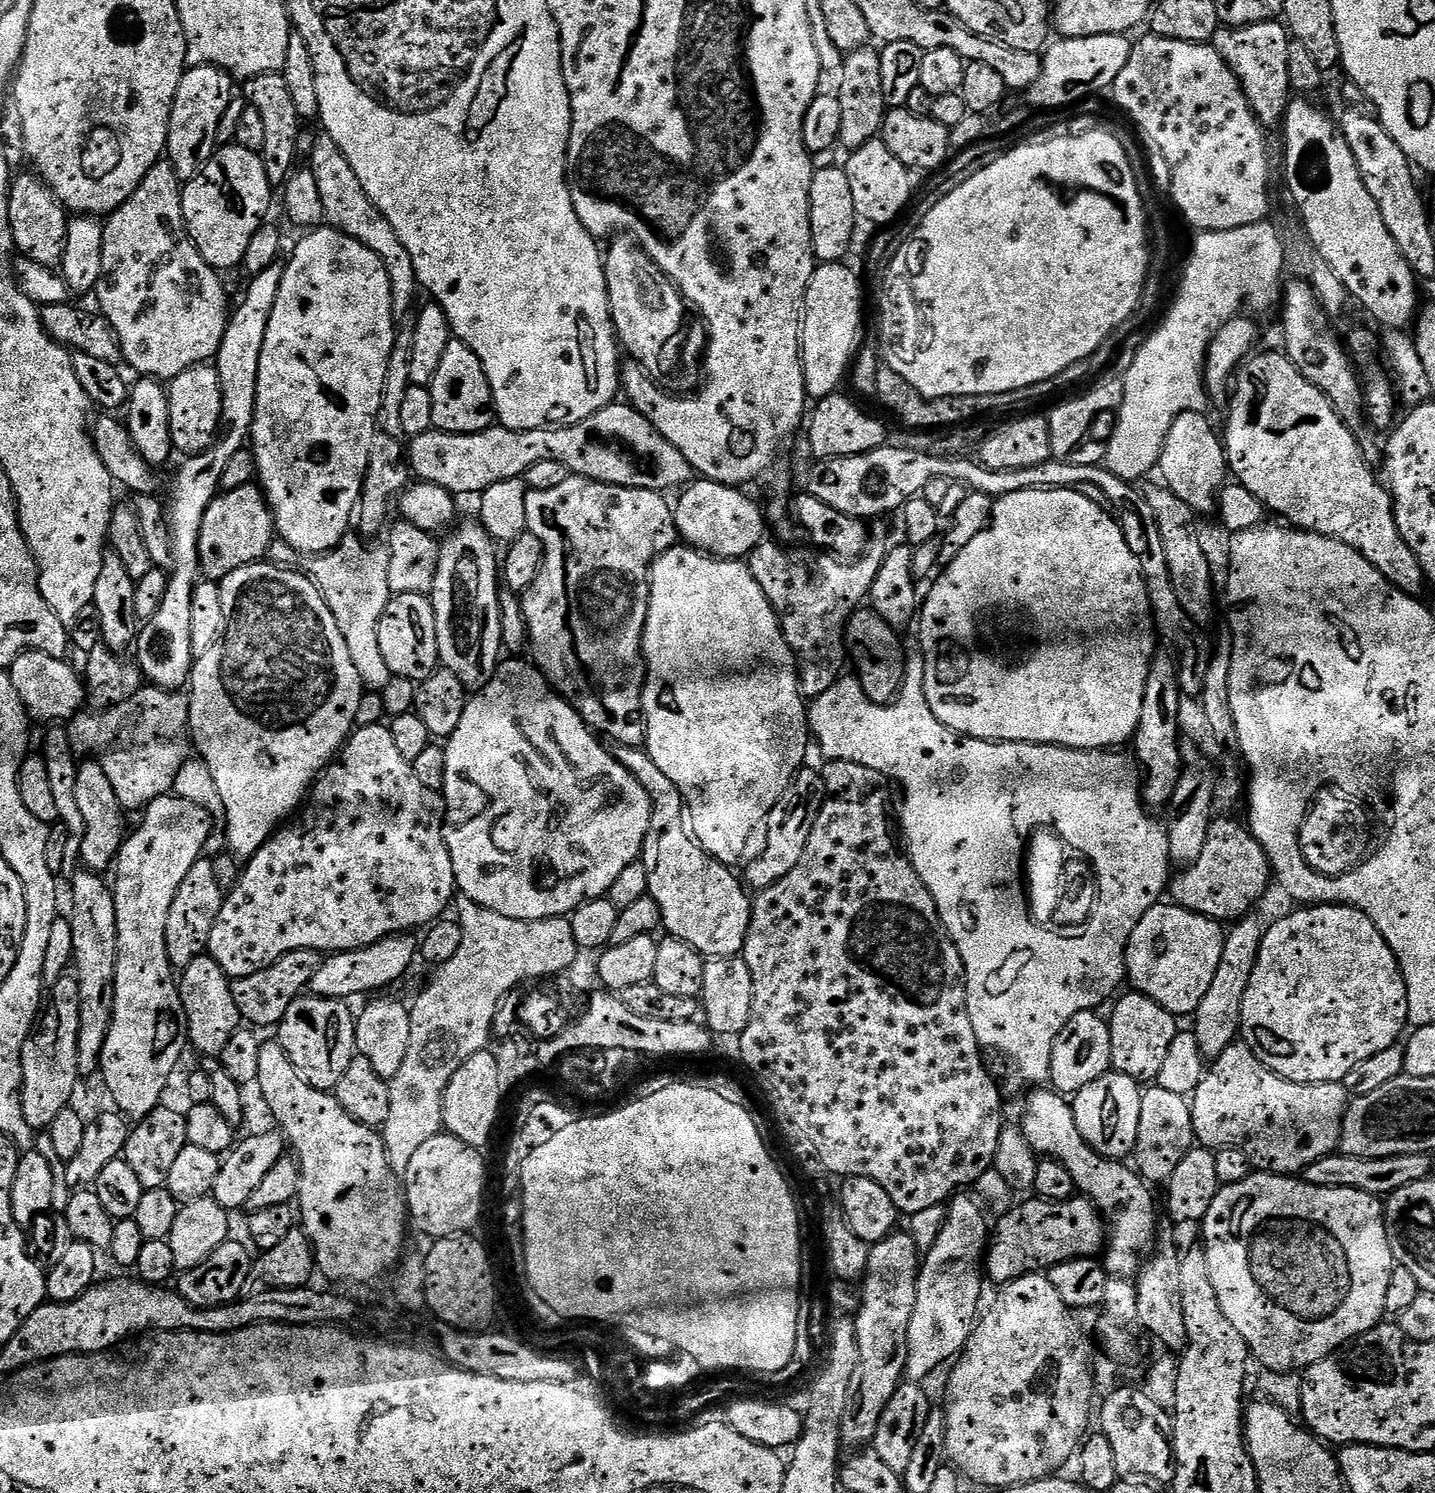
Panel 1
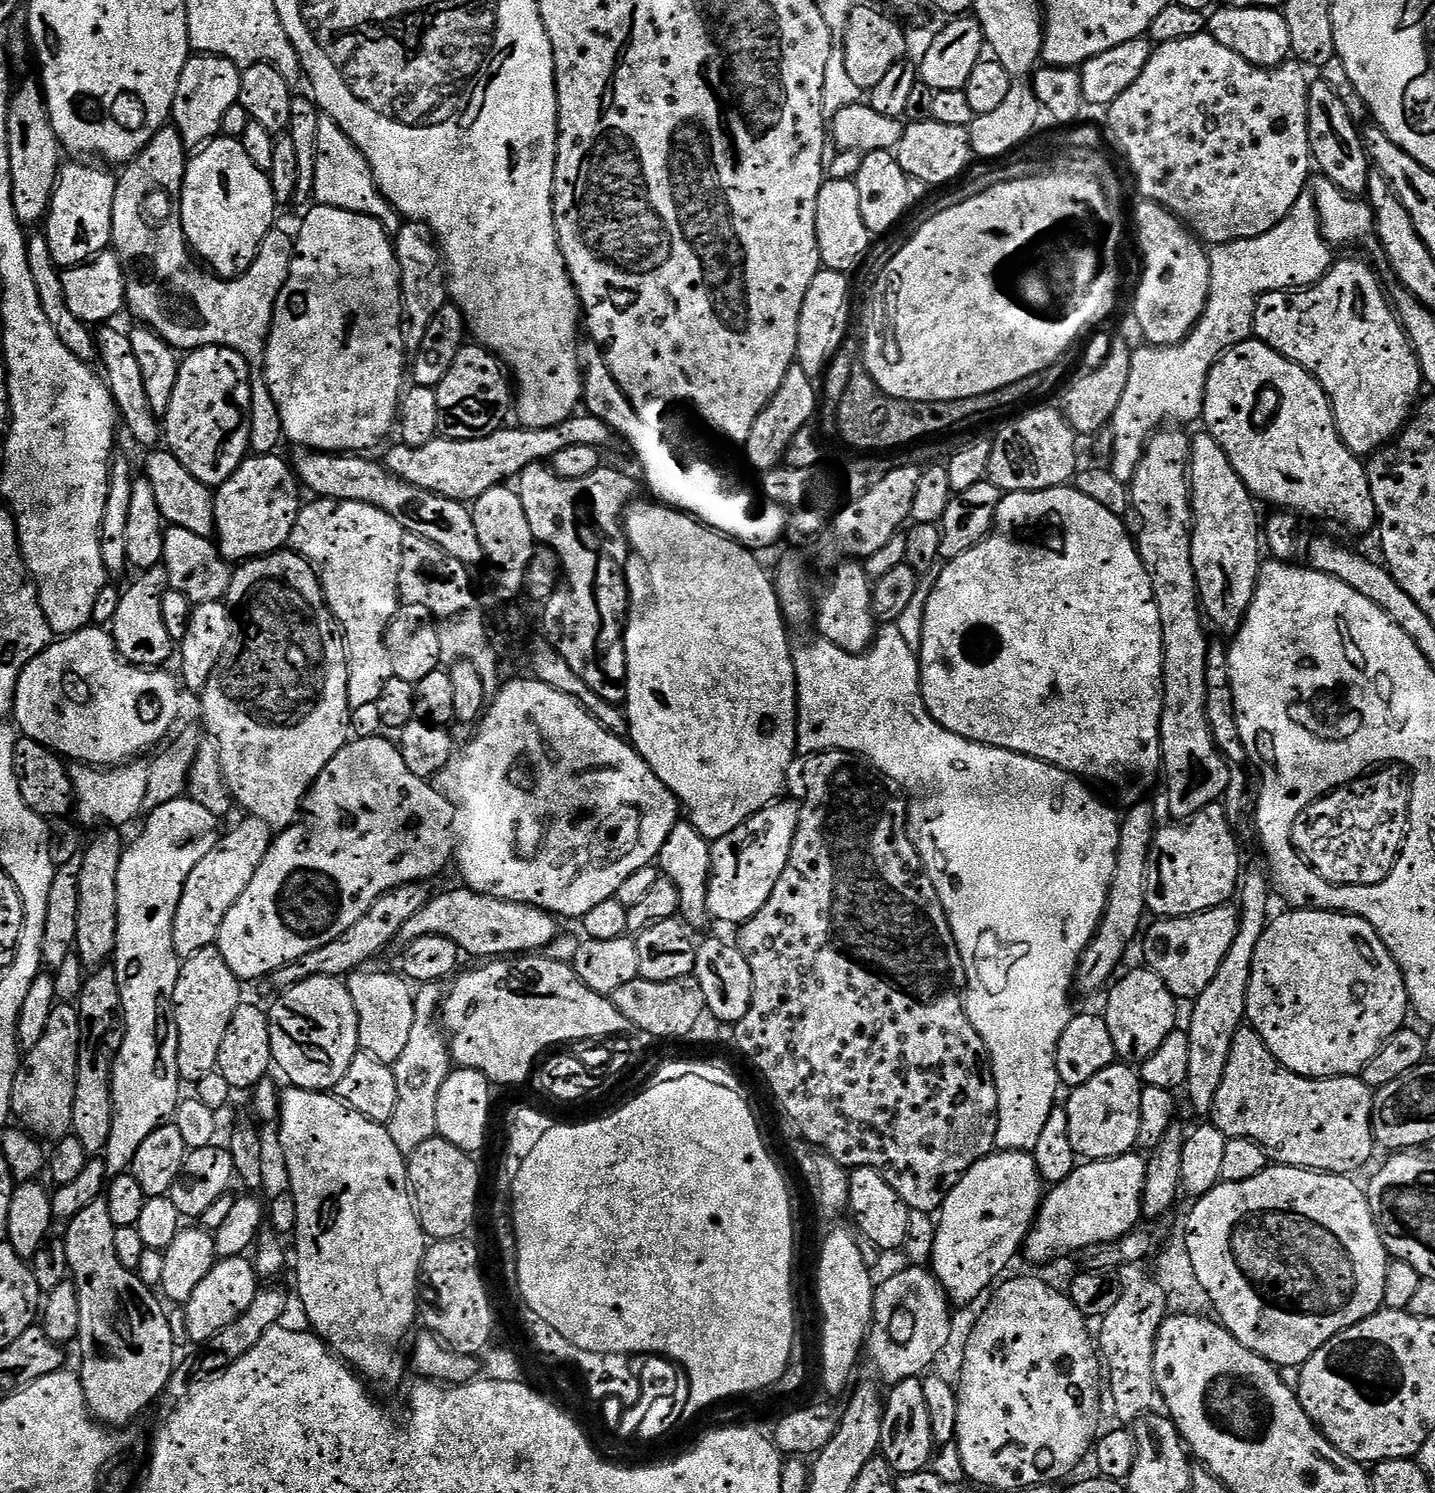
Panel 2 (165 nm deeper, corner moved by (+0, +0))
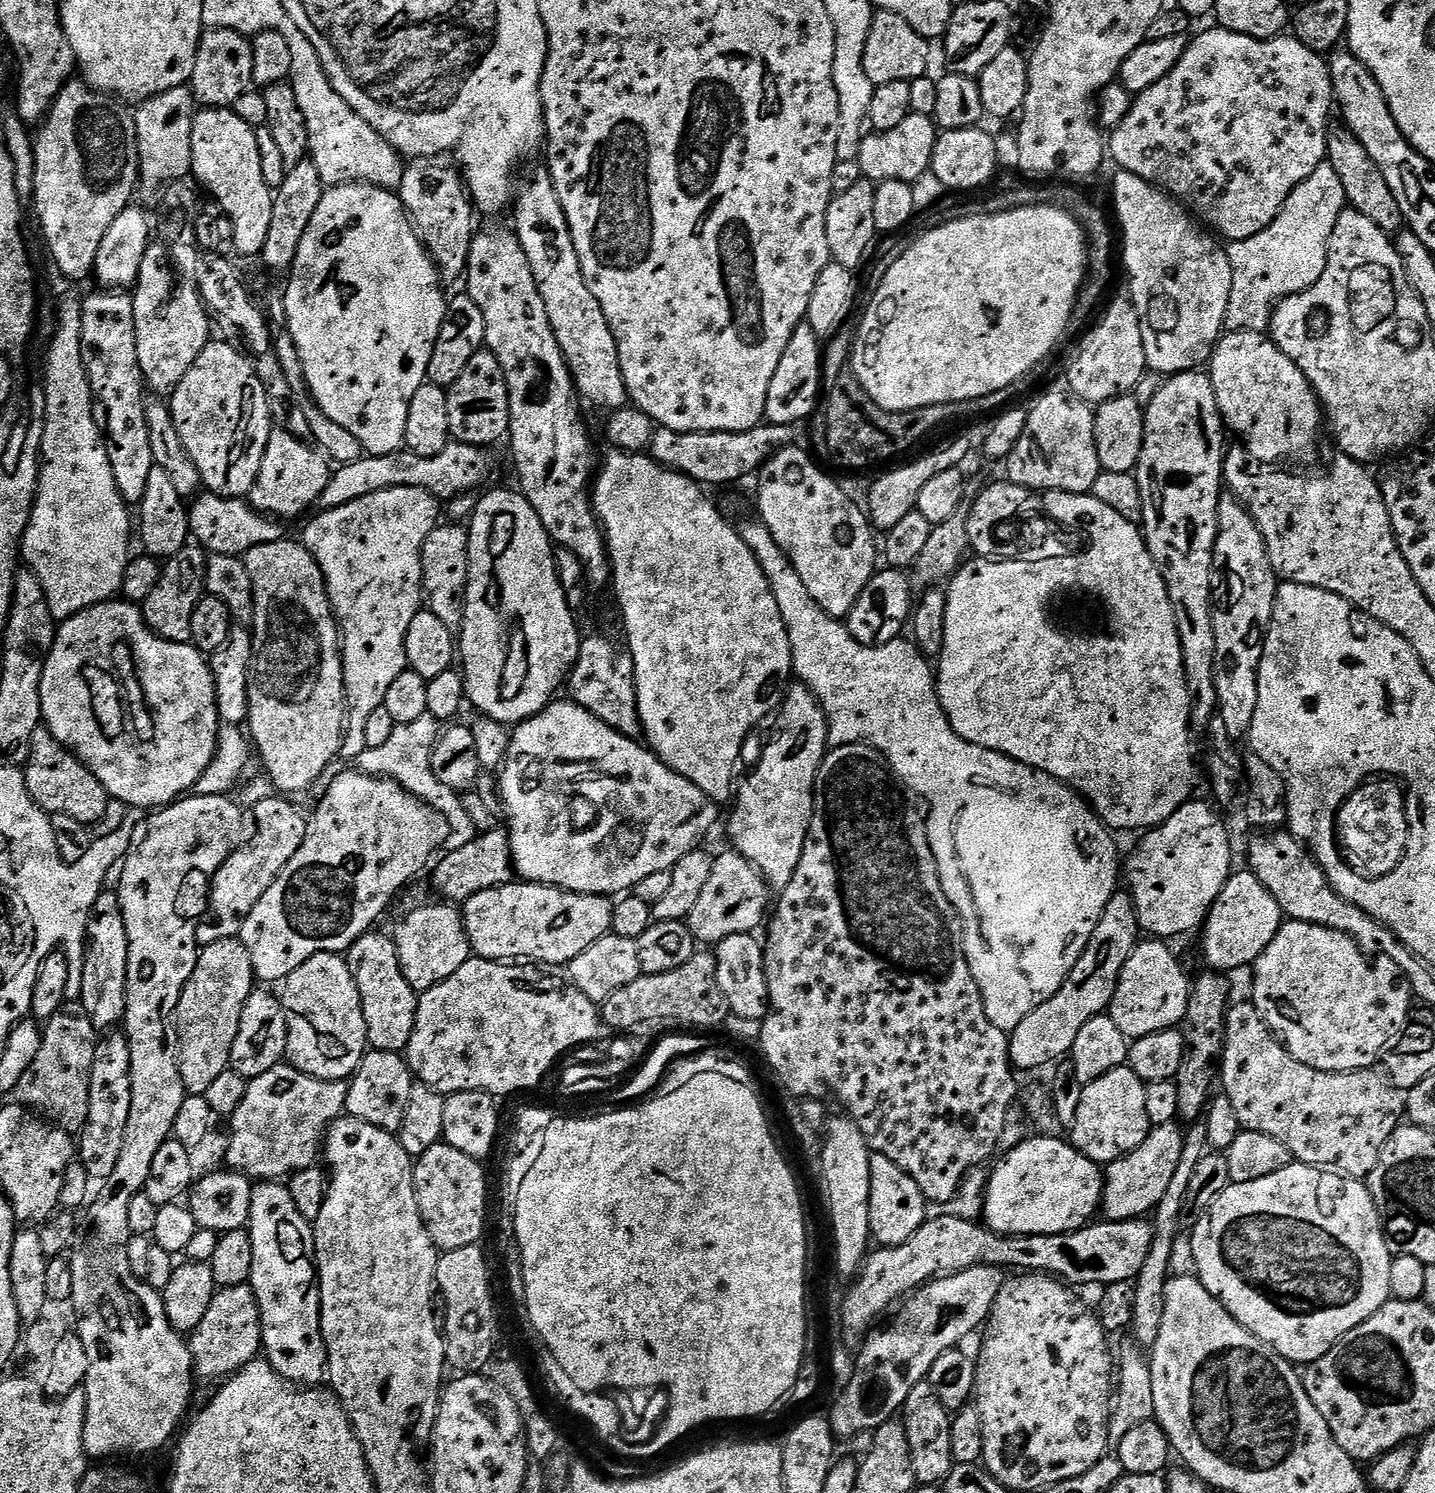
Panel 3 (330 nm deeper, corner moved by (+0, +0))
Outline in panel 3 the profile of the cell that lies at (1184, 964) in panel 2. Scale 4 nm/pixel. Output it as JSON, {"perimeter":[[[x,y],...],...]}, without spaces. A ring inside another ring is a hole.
{"perimeter":[[[1250,870],[1233,871],[1228,877],[1222,894],[1218,894],[1216,904],[1208,912],[1208,919],[1202,925],[1204,932],[1204,960],[1209,969],[1221,974],[1232,974],[1235,968],[1255,965],[1266,946],[1274,942],[1281,924],[1285,923],[1284,911],[1274,902],[1274,894],[1258,882]]]}

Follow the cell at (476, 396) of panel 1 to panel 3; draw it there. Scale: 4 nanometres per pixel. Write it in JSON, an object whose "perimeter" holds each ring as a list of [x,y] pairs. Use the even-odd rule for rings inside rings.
{"perimeter":[[[482,350],[470,358],[466,370],[447,389],[450,410],[450,437],[458,444],[472,444],[475,448],[488,448],[509,435],[510,398],[506,390],[506,378],[498,358],[487,350]]]}

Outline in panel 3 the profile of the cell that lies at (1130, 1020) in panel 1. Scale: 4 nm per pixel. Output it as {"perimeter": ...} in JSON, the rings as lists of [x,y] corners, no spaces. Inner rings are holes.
{"perimeter":[[[1160,938],[1145,939],[1137,944],[1126,966],[1122,966],[1118,986],[1106,1014],[1129,1042],[1146,1038],[1146,1034],[1180,1028],[1184,1023],[1186,1006],[1192,993],[1190,976],[1184,973],[1179,958],[1164,944],[1167,943]]]}

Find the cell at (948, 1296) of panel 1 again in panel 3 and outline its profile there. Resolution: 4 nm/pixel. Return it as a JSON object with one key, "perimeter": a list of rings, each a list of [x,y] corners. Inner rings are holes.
{"perimeter":[[[1036,1134],[1040,1136],[1029,1135],[1018,1146],[1007,1149],[1003,1153],[1004,1157],[1000,1161],[995,1161],[996,1169],[991,1169],[988,1177],[988,1187],[984,1189],[984,1210],[982,1220],[991,1232],[997,1232],[999,1236],[1057,1236],[1058,1234],[1066,1234],[1073,1232],[1079,1228],[1085,1228],[1086,1225],[1093,1223],[1095,1212],[1099,1213],[1102,1208],[1104,1199],[1104,1172],[1101,1165],[1094,1163],[1090,1158],[1086,1158],[1081,1154],[1072,1143],[1067,1139],[1059,1140],[1056,1136],[1048,1136],[1052,1134]]]}

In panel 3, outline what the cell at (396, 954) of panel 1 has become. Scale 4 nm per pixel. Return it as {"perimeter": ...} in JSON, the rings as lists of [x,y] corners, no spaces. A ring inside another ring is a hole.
{"perimeter":[[[513,882],[503,884],[500,888],[482,890],[482,894],[474,894],[474,898],[464,901],[462,915],[468,944],[479,959],[566,966],[574,958],[578,958],[578,954],[582,954],[586,946],[594,946],[598,938],[611,933],[613,907],[613,901],[607,896],[568,892],[564,888],[551,888],[549,884]]]}

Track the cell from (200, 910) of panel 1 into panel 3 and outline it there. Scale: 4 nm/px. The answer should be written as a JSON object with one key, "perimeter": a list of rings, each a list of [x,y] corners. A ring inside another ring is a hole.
{"perimeter":[[[277,794],[267,798],[266,802],[259,802],[254,811],[256,829],[252,837],[250,832],[247,839],[229,854],[226,862],[222,862],[222,866],[212,876],[207,915],[196,925],[196,942],[200,948],[239,937],[250,910],[258,906],[258,898],[270,890],[274,878],[282,874],[286,862],[298,854],[298,846],[302,846],[302,838],[306,838],[308,820],[288,800],[291,799]]]}

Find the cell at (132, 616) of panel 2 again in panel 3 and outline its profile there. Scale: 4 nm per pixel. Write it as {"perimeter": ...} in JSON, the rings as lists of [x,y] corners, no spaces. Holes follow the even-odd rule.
{"perimeter":[[[199,546],[183,548],[176,556],[167,557],[161,567],[158,586],[150,593],[150,598],[142,602],[144,621],[150,626],[155,636],[169,640],[175,644],[191,644],[190,622],[194,618],[194,606],[206,595],[204,579],[209,553]]]}

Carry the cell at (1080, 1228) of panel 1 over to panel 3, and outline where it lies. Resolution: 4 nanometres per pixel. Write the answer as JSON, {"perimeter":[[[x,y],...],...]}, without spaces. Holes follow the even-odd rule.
{"perimeter":[[[1179,1123],[1157,1124],[1149,1131],[1142,1146],[1107,1165],[1104,1172],[1102,1212],[1110,1220],[1135,1220],[1149,1215],[1162,1202],[1162,1194],[1170,1186],[1170,1178],[1182,1162],[1184,1132]]]}

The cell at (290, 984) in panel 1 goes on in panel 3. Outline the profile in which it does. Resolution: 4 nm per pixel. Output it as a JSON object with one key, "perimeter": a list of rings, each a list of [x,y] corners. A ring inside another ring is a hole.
{"perimeter":[[[493,826],[488,832],[480,832],[466,846],[445,851],[443,855],[440,865],[431,869],[432,884],[441,901],[460,906],[465,900],[474,898],[474,894],[482,894],[482,890],[513,883],[512,851],[508,845],[507,831],[503,827]]]}

